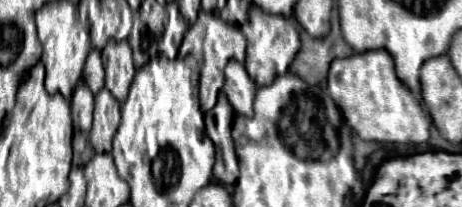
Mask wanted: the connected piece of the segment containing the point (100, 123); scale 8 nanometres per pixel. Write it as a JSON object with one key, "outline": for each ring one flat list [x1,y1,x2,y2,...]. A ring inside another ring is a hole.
{"outline":[[103,88,95,96,95,114,93,114,93,128,91,128,91,146,97,154,111,152,111,140,119,126,119,102]]}

